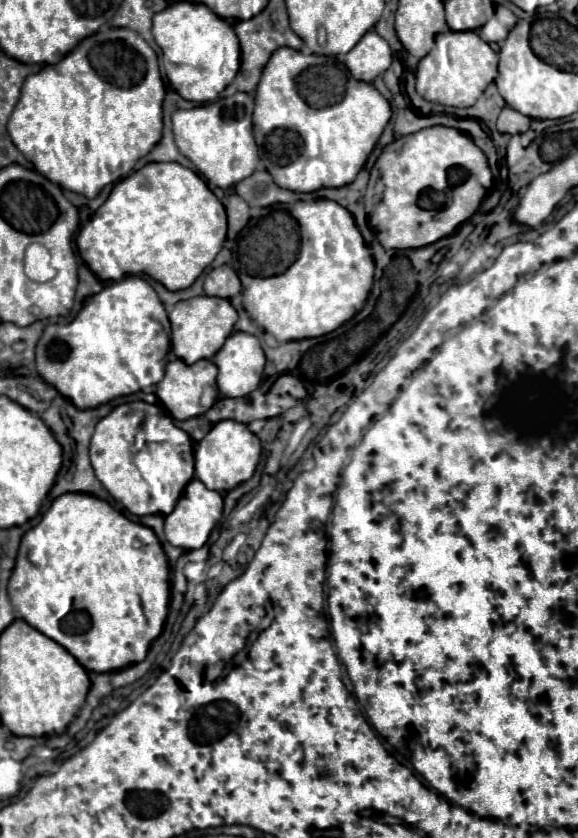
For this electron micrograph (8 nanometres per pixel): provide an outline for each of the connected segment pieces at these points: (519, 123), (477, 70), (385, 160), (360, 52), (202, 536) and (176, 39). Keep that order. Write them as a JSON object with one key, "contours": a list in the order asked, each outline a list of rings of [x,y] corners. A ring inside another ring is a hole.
{"contours":[[[[502,108],[500,118],[498,118],[498,130],[500,132],[508,132],[508,134],[518,134],[518,132],[526,132],[530,128],[530,118],[516,112],[514,108]]],[[[446,32],[438,34],[432,52],[424,56],[416,70],[416,92],[430,102],[444,106],[466,108],[472,106],[486,86],[498,74],[496,52],[476,32]]],[[[430,126],[416,134],[398,136],[388,144],[374,164],[364,196],[370,228],[384,248],[422,248],[444,236],[450,236],[466,218],[471,218],[492,186],[492,172],[484,152],[472,142],[470,136],[448,126]]],[[[370,30],[360,38],[360,42],[346,54],[346,68],[356,76],[356,80],[372,82],[376,76],[384,74],[392,62],[392,50],[388,42]]],[[[194,478],[182,498],[178,500],[176,508],[172,514],[168,514],[164,518],[164,532],[166,532],[166,540],[172,546],[180,546],[184,550],[194,550],[194,548],[202,548],[204,542],[208,540],[212,528],[216,526],[216,522],[222,518],[222,496],[214,490],[208,490],[198,478]]],[[[172,2],[154,16],[154,40],[162,48],[166,76],[174,90],[192,102],[212,102],[240,68],[238,36],[225,19],[196,2]]]]}

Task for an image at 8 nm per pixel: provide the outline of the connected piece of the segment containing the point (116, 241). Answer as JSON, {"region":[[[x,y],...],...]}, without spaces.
{"region":[[[150,162],[120,180],[92,220],[80,230],[76,246],[88,268],[100,280],[120,280],[130,274],[148,274],[168,290],[184,290],[210,266],[226,240],[226,210],[206,182],[176,162]]]}

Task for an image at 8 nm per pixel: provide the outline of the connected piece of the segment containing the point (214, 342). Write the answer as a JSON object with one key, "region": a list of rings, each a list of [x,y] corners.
{"region":[[[202,294],[190,300],[178,302],[170,312],[174,354],[182,358],[186,364],[194,364],[196,360],[202,360],[202,358],[212,358],[222,348],[224,340],[232,334],[236,320],[238,320],[238,314],[228,300],[210,298]]]}

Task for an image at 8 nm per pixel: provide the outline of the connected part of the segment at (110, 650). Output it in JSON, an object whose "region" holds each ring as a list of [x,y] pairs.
{"region":[[[62,494],[40,524],[22,538],[8,596],[32,628],[64,646],[90,672],[110,672],[146,658],[150,642],[161,634],[170,603],[170,566],[156,534],[128,520],[106,500],[90,494]]]}

